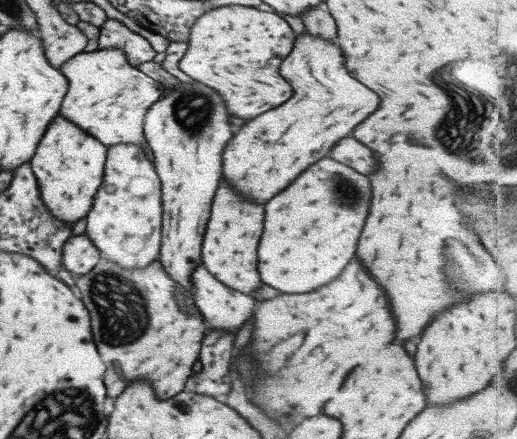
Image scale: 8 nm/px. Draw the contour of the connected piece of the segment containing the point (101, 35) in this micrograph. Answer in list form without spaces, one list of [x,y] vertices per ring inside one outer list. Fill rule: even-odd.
[[[105,19],[105,22],[98,26],[97,44],[99,49],[121,49],[128,63],[135,68],[142,62],[152,60],[156,54],[143,37],[135,34],[117,20]]]

